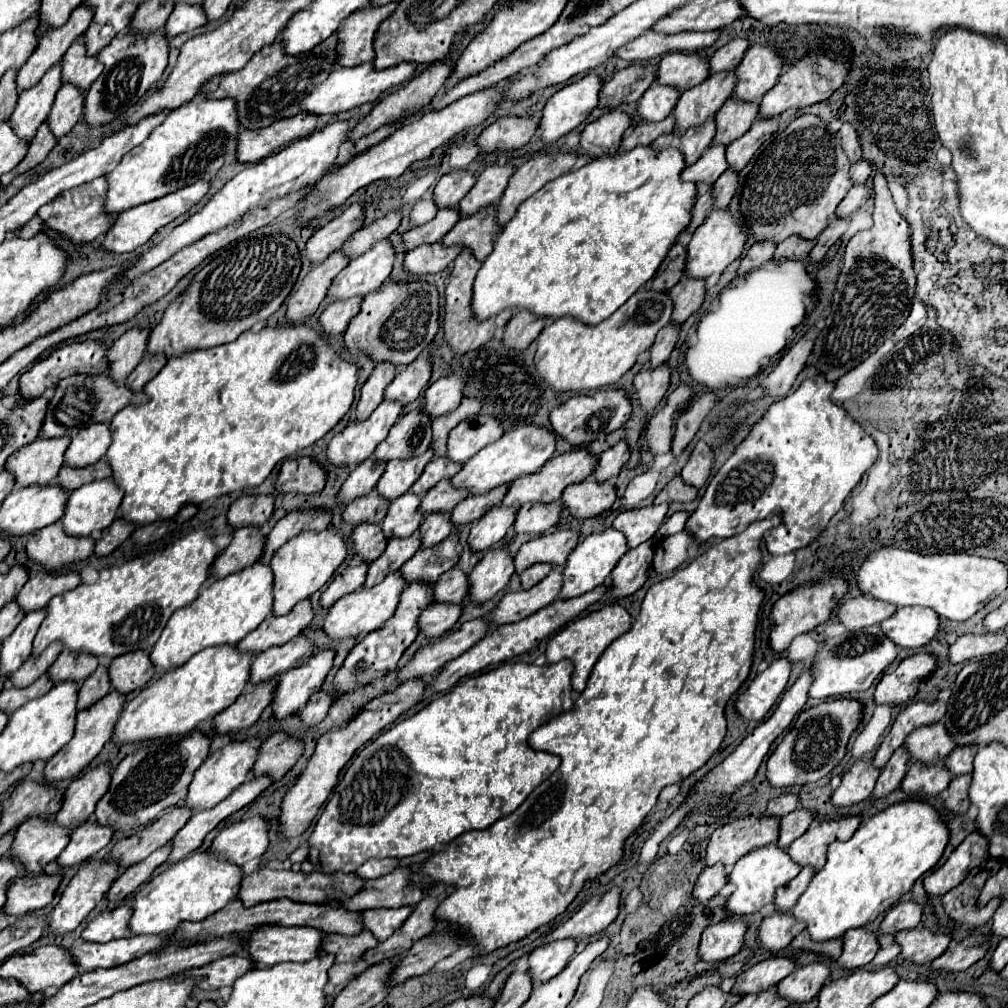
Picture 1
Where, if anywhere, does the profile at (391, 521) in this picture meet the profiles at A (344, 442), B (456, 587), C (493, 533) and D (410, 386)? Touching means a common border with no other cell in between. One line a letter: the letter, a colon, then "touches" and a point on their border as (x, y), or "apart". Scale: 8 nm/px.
A: apart
B: apart
C: apart
D: apart

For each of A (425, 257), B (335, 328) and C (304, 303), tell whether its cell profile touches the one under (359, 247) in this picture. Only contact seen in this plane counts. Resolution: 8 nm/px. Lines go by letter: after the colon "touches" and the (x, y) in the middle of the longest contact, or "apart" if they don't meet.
A: apart
B: apart
C: touches (344, 254)

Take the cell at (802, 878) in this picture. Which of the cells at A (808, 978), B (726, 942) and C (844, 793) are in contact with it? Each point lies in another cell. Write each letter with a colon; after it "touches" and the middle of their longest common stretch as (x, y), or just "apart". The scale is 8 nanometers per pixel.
A: apart
B: apart
C: apart

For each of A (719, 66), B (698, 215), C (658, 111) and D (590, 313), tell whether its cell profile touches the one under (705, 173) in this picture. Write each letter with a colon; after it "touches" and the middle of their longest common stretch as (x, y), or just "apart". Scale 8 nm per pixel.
A: apart
B: touches (704, 183)
C: apart
D: touches (685, 181)

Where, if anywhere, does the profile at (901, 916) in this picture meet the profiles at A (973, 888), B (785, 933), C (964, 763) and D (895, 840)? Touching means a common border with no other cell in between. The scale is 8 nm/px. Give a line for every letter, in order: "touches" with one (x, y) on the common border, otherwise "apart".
A: apart
B: apart
C: apart
D: touches (893, 905)

